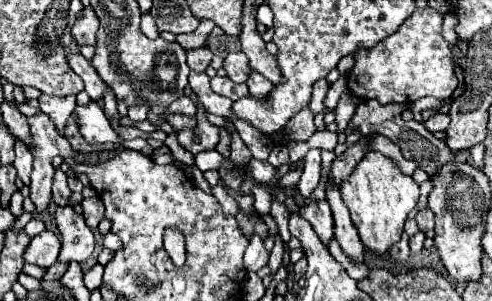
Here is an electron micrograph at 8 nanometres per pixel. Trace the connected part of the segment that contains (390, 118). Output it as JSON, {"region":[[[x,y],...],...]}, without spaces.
{"region":[[[367,99],[367,101],[361,101],[355,115],[351,117],[351,121],[347,123],[347,129],[345,129],[345,135],[353,133],[359,129],[361,135],[387,135],[391,141],[395,141],[399,147],[401,147],[401,153],[405,159],[413,159],[419,169],[423,169],[429,177],[433,177],[437,173],[437,169],[441,169],[445,163],[453,163],[455,155],[447,149],[447,143],[443,139],[437,139],[431,131],[427,131],[423,127],[423,123],[419,121],[403,121],[401,119],[401,109],[397,103],[389,103],[389,105],[381,105],[379,101],[375,99]]]}

